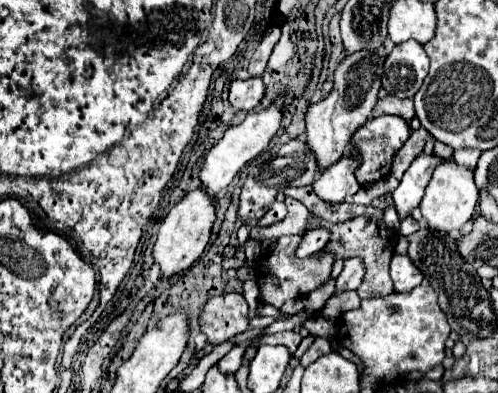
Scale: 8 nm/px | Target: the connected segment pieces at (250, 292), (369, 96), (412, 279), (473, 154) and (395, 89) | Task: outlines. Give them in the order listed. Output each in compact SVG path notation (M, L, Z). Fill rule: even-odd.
M248 280L243 283L243 296L249 306L248 316L251 319L255 317L256 308L258 305L259 286L256 280Z
M358 52L346 56L334 72L334 88L326 100L310 104L306 110L306 144L316 156L320 172L330 168L338 158L344 156L346 146L352 140L352 134L372 116L372 108L378 100L382 76L382 60L370 60L370 54Z
M398 254L392 258L390 276L392 276L396 292L410 292L412 288L420 286L420 282L424 280L422 274L418 272L418 268L410 262L410 258L398 256Z
M460 148L460 150L454 150L454 160L462 166L468 166L468 168L474 168L478 158L480 158L480 150L474 150L474 148Z
M414 40L396 44L386 56L382 86L396 98L414 98L428 74L428 66L430 60L422 44Z

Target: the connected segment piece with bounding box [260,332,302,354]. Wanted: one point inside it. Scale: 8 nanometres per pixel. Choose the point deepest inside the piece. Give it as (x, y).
(291, 340)

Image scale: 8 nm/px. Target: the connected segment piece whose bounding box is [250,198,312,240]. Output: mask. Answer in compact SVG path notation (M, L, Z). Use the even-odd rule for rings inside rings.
M286 198L286 206L288 206L288 214L282 222L276 222L268 228L252 228L250 236L264 240L264 238L280 238L302 234L308 228L308 221L312 218L312 214L308 212L308 208L302 202L298 202L294 198Z

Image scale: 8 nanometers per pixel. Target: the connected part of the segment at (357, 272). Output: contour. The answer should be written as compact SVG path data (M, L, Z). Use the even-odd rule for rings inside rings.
M350 258L344 262L342 274L336 278L336 292L356 290L364 278L364 264L360 258Z

